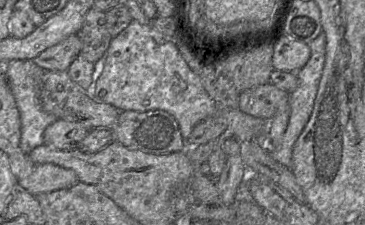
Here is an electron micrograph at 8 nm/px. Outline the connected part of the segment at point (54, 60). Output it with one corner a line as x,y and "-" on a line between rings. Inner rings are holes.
72,34
58,44
46,48
32,60
44,70
64,71
80,53
81,46
78,34

